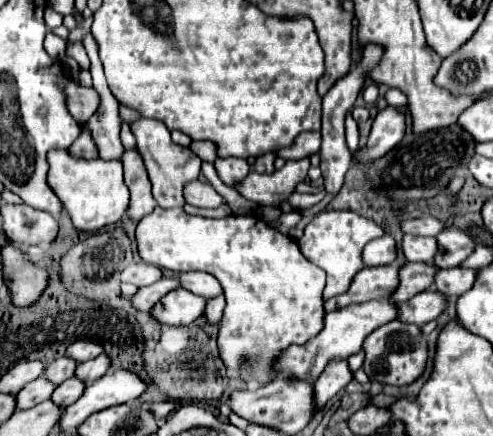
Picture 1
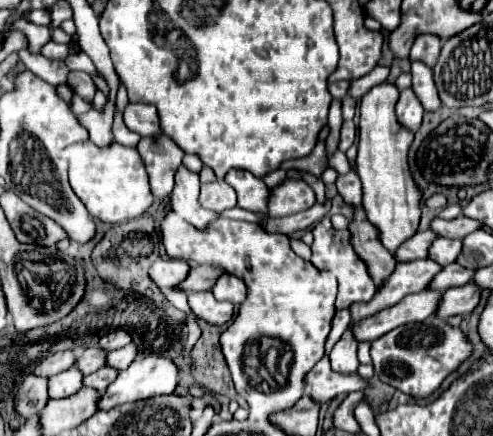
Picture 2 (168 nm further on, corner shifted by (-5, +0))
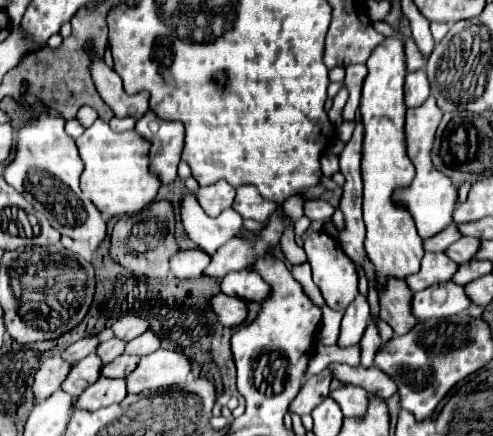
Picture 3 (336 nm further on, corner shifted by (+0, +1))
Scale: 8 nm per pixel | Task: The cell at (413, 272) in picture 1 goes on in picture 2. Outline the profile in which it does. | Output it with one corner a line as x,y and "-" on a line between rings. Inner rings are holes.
452,263
452,265
446,265
444,271
440,271
436,277
434,277
434,283
430,283
430,289
450,289
450,287
460,287
460,285
466,285
474,279
474,271
458,265
458,263

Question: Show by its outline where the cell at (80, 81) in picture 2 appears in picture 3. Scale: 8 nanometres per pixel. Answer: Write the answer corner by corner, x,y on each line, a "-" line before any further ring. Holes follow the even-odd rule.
81,106
79,112
77,112
77,118
85,128
89,128
97,120
97,112
91,106

